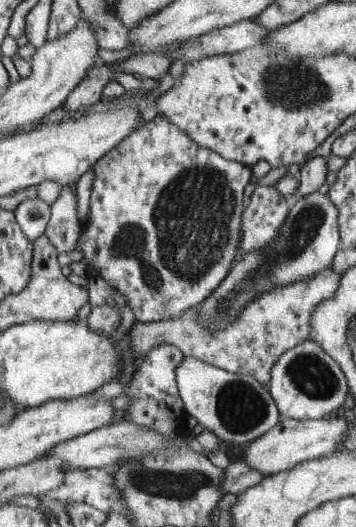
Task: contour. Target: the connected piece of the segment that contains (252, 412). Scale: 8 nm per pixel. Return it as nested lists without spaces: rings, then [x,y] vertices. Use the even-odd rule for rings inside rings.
[[[185,356],[176,367],[175,379],[184,411],[196,418],[205,430],[214,433],[218,440],[232,443],[254,441],[282,418],[268,387],[252,376],[234,374],[203,360]]]

